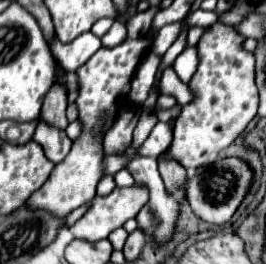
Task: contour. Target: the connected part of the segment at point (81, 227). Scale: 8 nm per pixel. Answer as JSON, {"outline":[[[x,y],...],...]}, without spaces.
{"outline":[[[146,186],[114,188],[106,198],[96,196],[92,208],[70,228],[74,238],[84,238],[88,242],[104,240],[126,220],[134,218],[142,206],[146,206],[150,192]]]}

